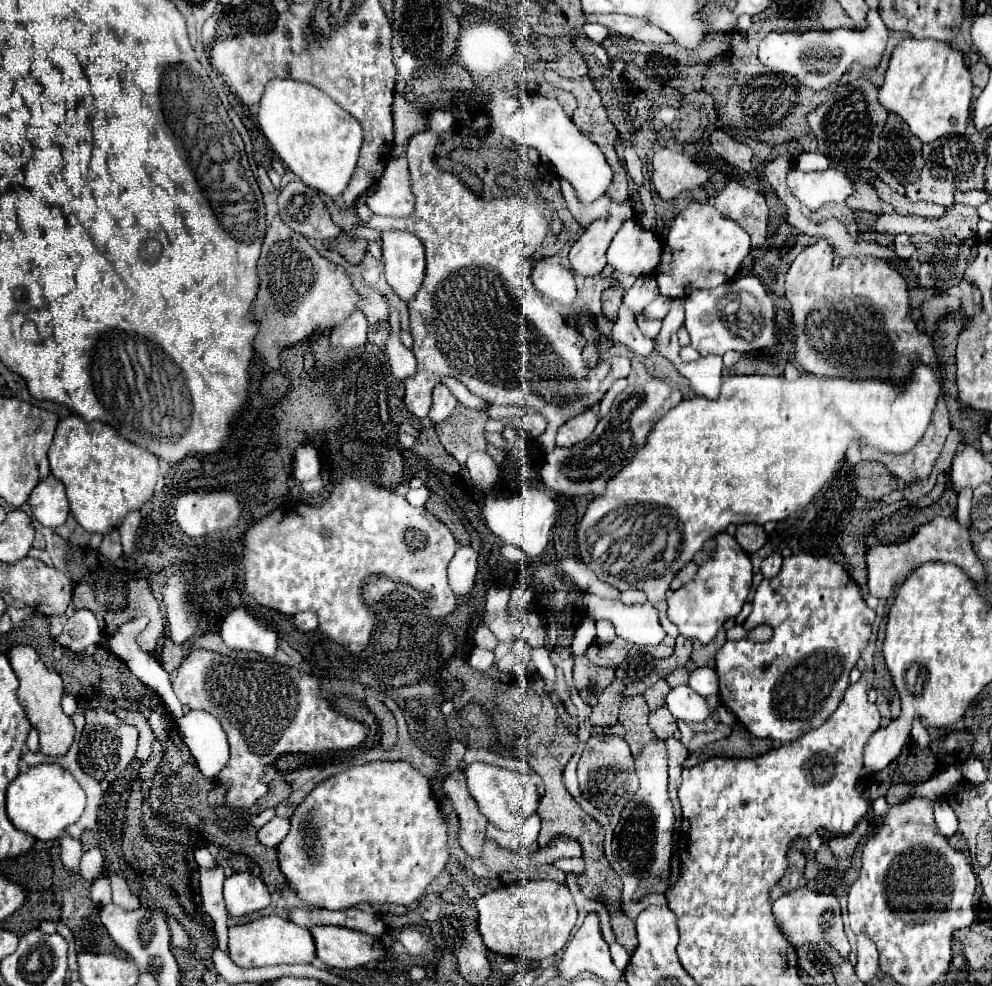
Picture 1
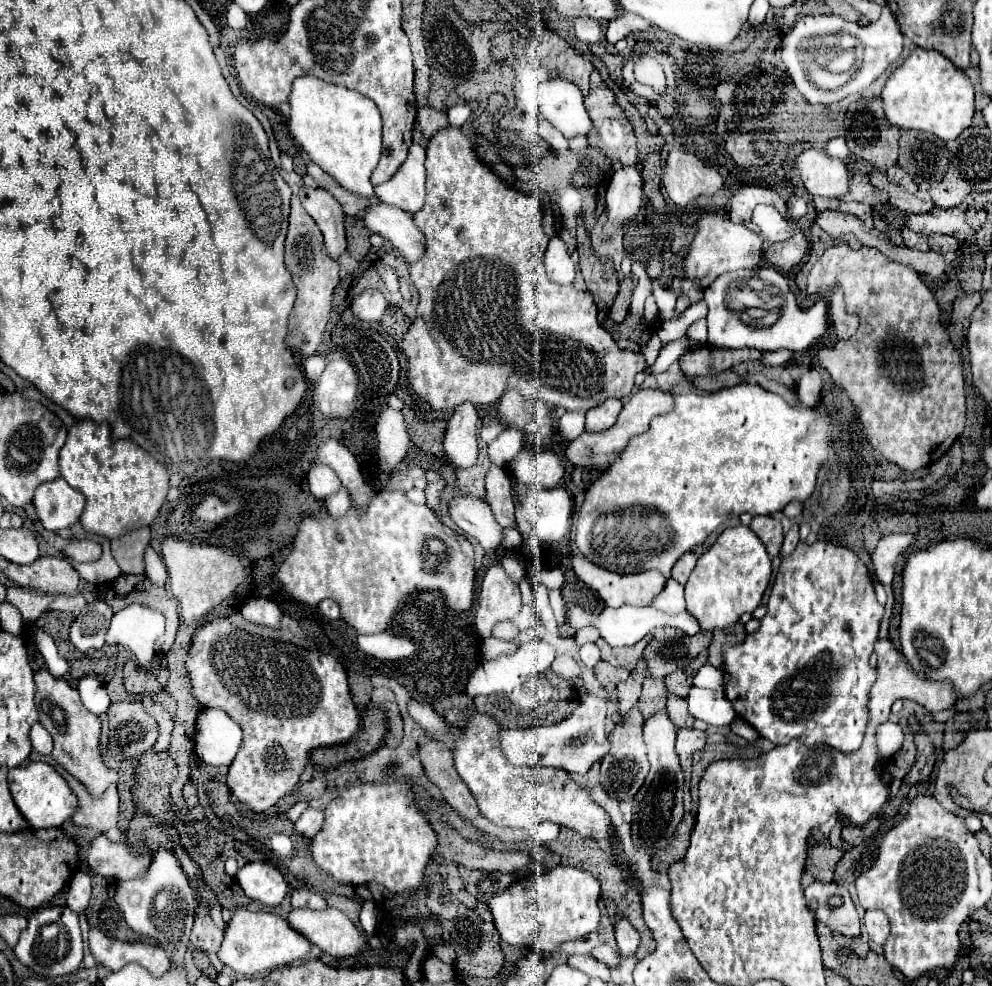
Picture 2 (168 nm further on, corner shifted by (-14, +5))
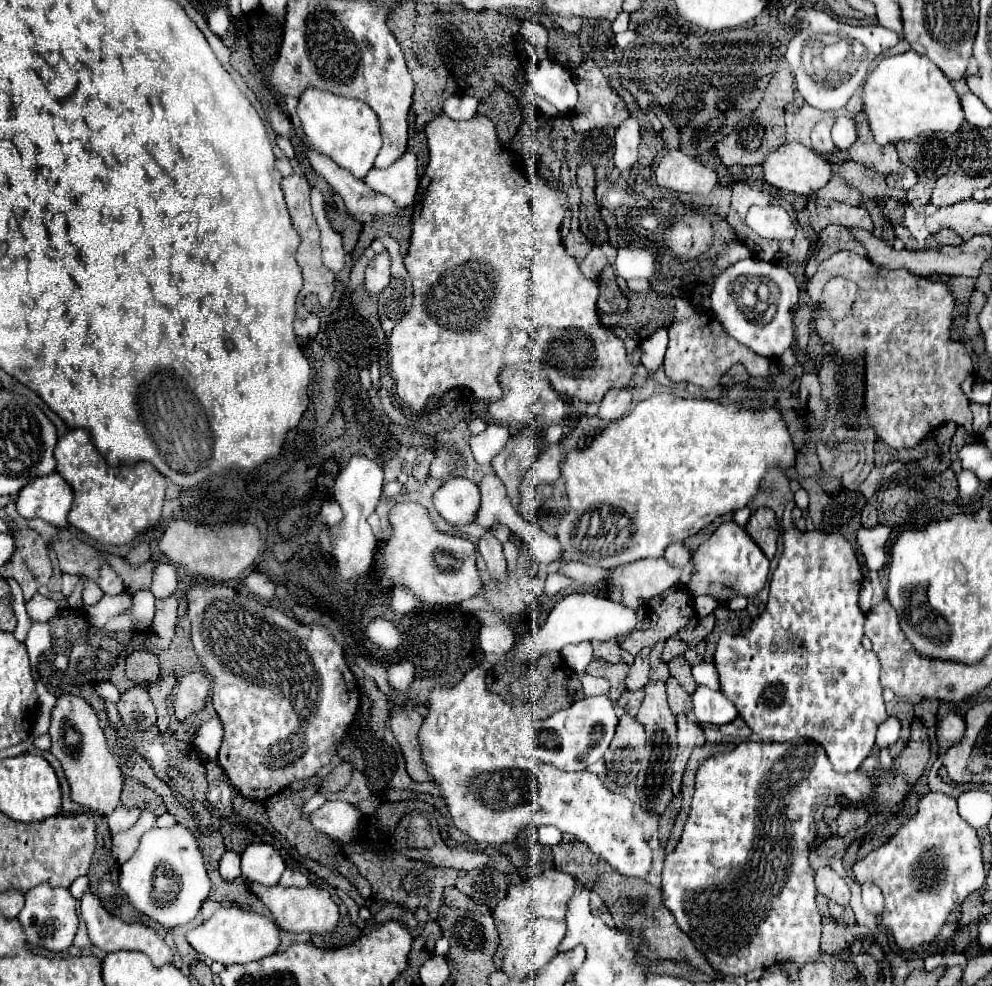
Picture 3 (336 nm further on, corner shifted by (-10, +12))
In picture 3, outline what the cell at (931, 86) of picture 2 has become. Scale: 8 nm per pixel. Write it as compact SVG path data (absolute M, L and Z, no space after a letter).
M914 50L880 60L868 74L860 98L874 140L880 146L914 140L924 132L956 132L964 122L960 98L950 80L930 58L918 56Z

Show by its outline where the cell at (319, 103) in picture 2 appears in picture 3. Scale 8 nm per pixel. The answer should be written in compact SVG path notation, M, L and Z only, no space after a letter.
M310 88L300 96L298 116L310 146L332 158L356 178L364 178L364 174L374 166L374 158L382 146L382 136L376 112L368 104L336 94L322 94L320 90Z

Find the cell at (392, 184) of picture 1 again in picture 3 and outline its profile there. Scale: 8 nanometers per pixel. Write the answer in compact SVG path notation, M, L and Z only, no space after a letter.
M406 152L388 168L372 168L364 182L378 194L392 198L398 206L406 208L414 202L418 190L418 172L416 172L416 154Z

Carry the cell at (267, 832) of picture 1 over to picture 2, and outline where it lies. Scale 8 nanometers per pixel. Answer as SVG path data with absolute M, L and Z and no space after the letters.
M306 809L300 819L294 823L294 831L298 835L304 835L304 837L312 837L320 831L320 825L324 821L324 813L320 809Z

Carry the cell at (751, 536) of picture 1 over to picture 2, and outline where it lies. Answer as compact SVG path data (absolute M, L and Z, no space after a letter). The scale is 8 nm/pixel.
M758 515L752 519L750 529L760 537L760 541L766 545L766 551L770 557L776 557L780 547L782 547L782 525L778 519L768 517L768 515Z

